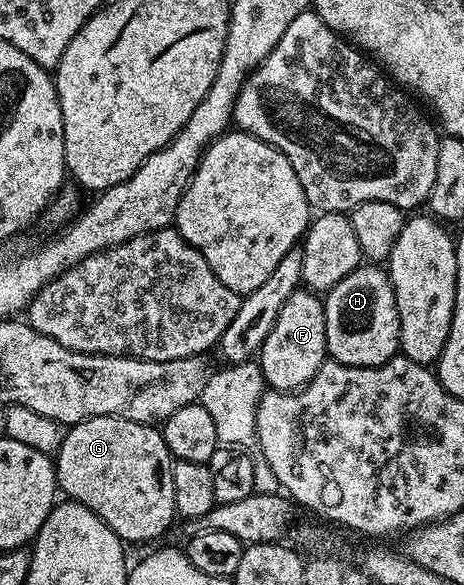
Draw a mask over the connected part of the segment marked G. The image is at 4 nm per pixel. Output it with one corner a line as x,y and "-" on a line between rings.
97,416
90,418
84,422
74,423
66,431
64,442
61,444
58,453
53,458
55,464
55,481
58,489
63,490
68,499
72,502
80,502
85,504
85,508
89,508
97,516
101,516
101,520
105,520
105,524
109,524
109,528
113,528
113,532
117,537
122,538
124,543
131,542
151,542
154,538
159,538
171,526
171,521
176,521
175,501
173,500
173,459
169,448
165,444
162,433
154,425
145,422
134,422
133,420
125,420
124,418
114,418
113,416

